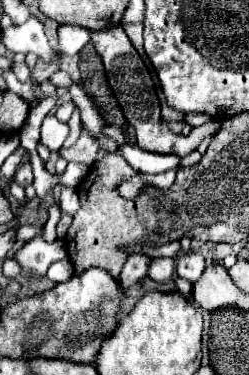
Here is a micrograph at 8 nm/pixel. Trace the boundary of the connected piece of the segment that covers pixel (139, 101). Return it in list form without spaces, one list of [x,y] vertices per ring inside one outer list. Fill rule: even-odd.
[[[119,25],[117,27],[111,27],[111,29],[103,29],[103,31],[91,31],[91,41],[93,41],[97,53],[103,57],[107,81],[109,81],[109,85],[113,89],[113,95],[117,97],[117,101],[119,101],[119,105],[123,109],[123,115],[125,115],[127,123],[135,127],[137,145],[141,149],[153,151],[153,153],[173,153],[173,155],[185,157],[191,151],[195,151],[205,137],[213,137],[221,129],[221,121],[219,119],[213,119],[213,121],[209,121],[209,123],[193,129],[189,133],[189,137],[175,135],[161,121],[161,115],[159,115],[159,99],[157,99],[155,83],[153,83],[151,75],[149,75],[149,69],[145,67],[143,59],[139,57],[139,53],[131,45],[129,37],[125,35],[125,31]]]

